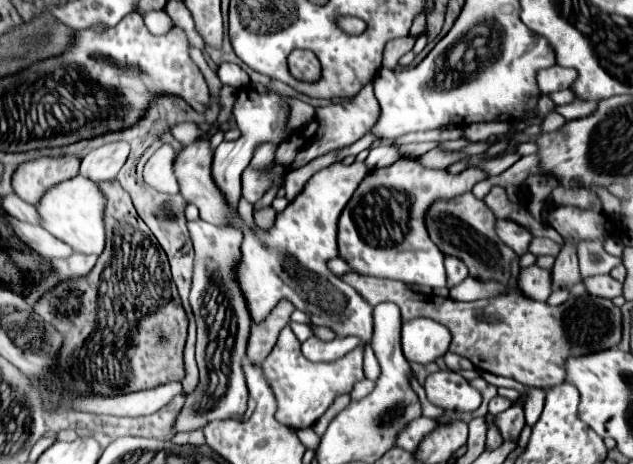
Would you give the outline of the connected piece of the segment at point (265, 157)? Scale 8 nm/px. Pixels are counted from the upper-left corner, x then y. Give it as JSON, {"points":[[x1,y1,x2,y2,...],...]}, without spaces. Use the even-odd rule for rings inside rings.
{"points":[[269,143,269,145,259,145,256,148,250,165,258,170,267,170,270,168,273,163,273,159,275,159,275,145,273,143]]}

